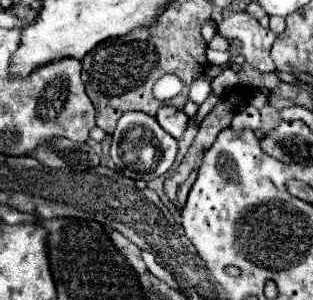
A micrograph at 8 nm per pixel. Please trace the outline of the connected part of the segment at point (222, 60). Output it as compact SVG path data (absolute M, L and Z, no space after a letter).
M231 44L225 52L213 52L213 54L206 54L207 62L212 65L226 65L231 60Z

